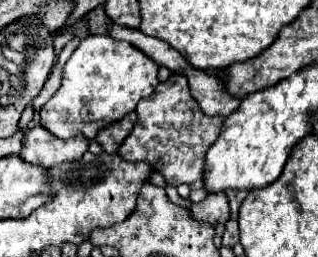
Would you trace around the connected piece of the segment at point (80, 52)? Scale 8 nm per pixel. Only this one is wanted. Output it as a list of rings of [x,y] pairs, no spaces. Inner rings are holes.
[[[91,34],[81,40],[67,60],[59,92],[55,92],[55,96],[41,108],[41,126],[63,140],[83,132],[91,140],[93,152],[93,146],[97,146],[93,140],[95,120],[121,120],[125,114],[133,112],[137,102],[151,96],[159,84],[157,72],[159,64],[135,46],[117,42],[107,34]]]

